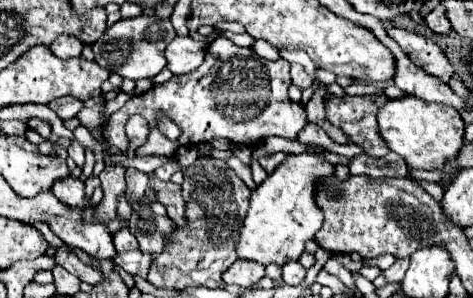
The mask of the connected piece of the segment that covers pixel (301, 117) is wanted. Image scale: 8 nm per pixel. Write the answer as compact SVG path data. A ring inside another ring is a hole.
M219 36L207 46L205 62L197 70L183 76L173 76L161 86L153 86L149 92L129 98L129 102L109 118L103 128L103 138L127 154L129 140L125 134L125 124L133 114L141 114L149 120L151 134L147 144L135 150L137 156L173 156L181 144L203 144L213 138L227 138L229 142L243 146L253 146L267 136L295 140L309 120L305 108L291 102L287 94L289 84L291 76L287 60L263 60L251 48L241 48L229 38ZM163 116L171 118L181 128L177 142L171 142L165 134L157 132L157 120Z

